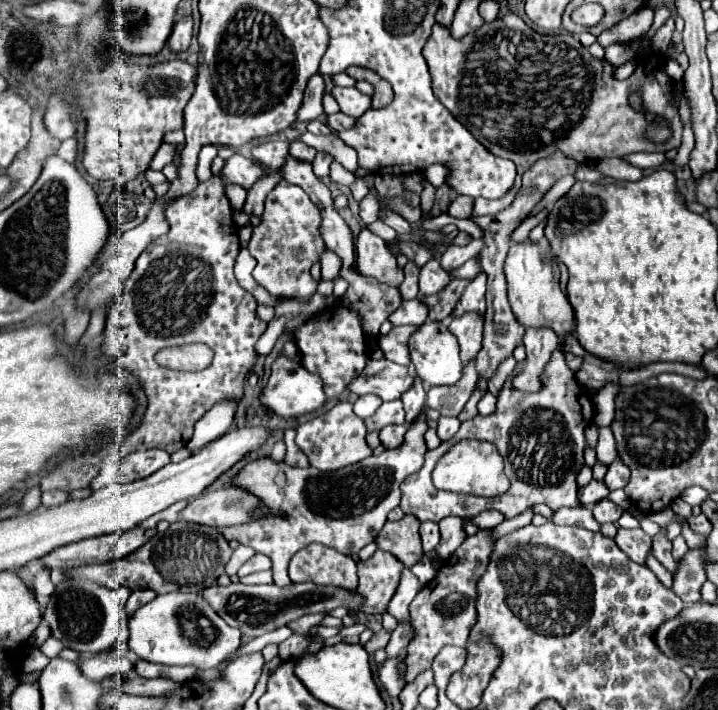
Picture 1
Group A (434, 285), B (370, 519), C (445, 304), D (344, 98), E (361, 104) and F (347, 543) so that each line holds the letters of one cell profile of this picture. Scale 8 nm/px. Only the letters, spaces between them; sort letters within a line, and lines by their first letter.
A
B F
C
D E

